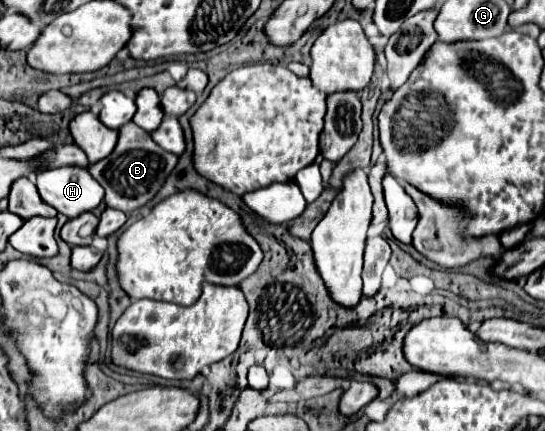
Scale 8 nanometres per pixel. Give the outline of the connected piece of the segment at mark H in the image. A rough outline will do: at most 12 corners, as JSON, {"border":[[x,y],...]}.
{"border":[[81,167],[37,175],[45,203],[69,219],[93,211],[103,187]]}

